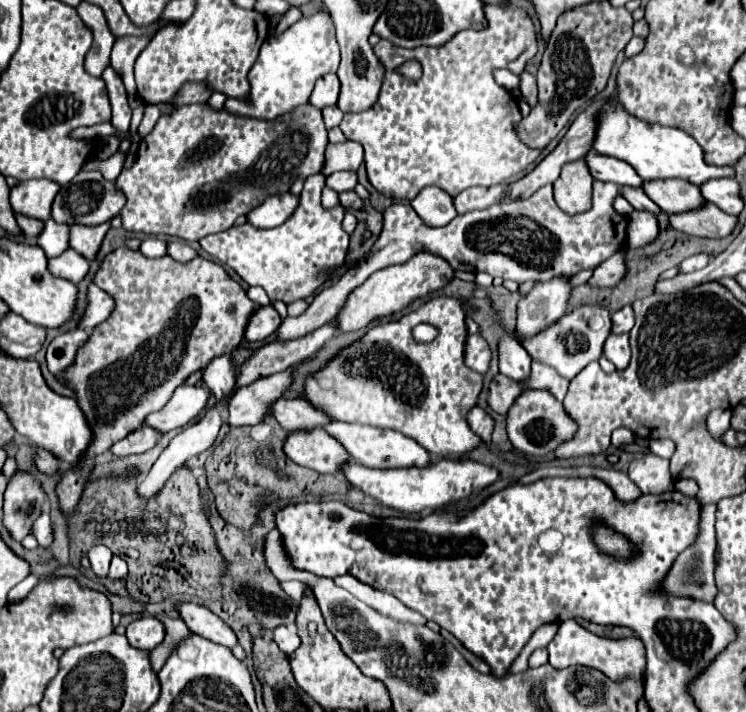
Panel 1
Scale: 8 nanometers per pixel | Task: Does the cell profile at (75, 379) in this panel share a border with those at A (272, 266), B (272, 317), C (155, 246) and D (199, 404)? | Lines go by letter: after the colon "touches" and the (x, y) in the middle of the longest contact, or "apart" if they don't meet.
A: touches (223, 265)
B: touches (248, 322)
C: touches (151, 257)
D: touches (165, 403)

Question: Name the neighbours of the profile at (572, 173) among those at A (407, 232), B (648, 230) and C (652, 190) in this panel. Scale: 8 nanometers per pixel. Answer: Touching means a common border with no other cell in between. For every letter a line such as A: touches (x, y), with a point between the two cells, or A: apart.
A: touches (575, 213)
B: apart
C: apart

